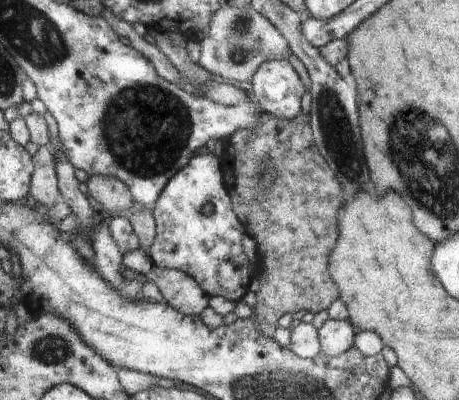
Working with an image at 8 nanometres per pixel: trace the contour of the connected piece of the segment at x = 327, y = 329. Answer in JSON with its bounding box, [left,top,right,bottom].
[318,318,354,356]

